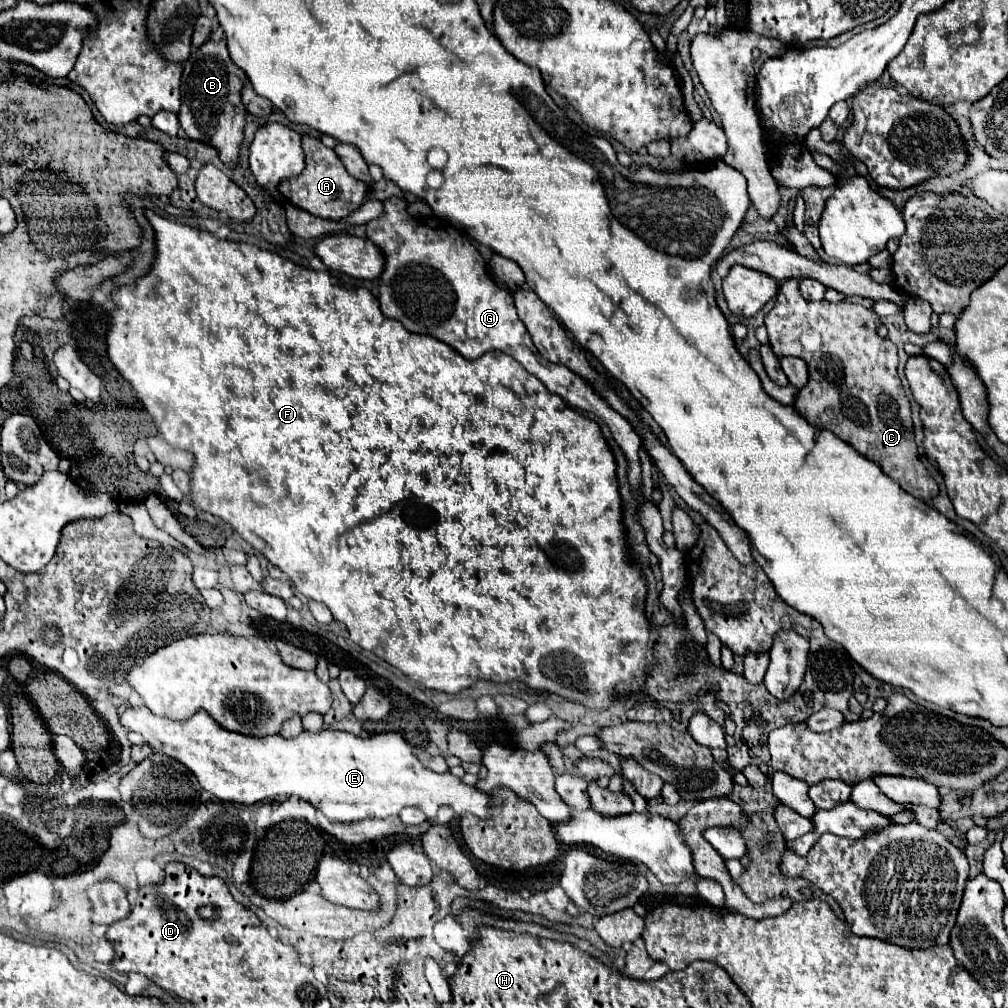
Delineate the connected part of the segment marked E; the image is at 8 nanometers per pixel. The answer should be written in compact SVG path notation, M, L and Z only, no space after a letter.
M134 706L120 716L120 722L128 730L140 732L156 752L188 766L206 792L232 804L252 806L264 798L292 794L318 804L336 822L398 816L404 806L416 806L428 818L434 818L442 806L450 806L458 816L472 812L480 818L486 818L492 808L490 798L474 786L466 786L450 772L436 774L424 768L404 738L394 732L360 738L326 728L320 734L304 730L292 740L282 736L254 738L220 728L204 710L188 720L170 720Z

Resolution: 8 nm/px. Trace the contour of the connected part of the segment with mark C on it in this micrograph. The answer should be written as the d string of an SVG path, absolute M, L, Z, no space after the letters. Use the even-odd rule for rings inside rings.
M796 278L782 280L778 296L774 300L774 308L766 314L766 330L774 354L778 358L782 356L802 358L806 360L808 366L808 374L810 374L808 384L798 392L794 408L808 420L808 424L834 432L852 448L856 448L860 454L880 464L884 474L896 480L908 494L912 494L918 500L928 500L938 494L938 484L934 482L934 478L918 458L914 432L912 432L910 402L906 402L906 394L896 372L898 368L896 346L888 338L878 336L878 326L880 326L880 318L872 310L864 308L862 304L852 304L846 300L838 304L832 304L828 300L806 302L800 296L800 280ZM806 330L818 330L822 338L822 346L818 348L818 352L806 352L802 348L800 334L804 334Z

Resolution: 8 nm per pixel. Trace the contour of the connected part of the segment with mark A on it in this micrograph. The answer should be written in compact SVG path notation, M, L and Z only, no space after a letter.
M308 134L302 136L302 148L304 148L304 162L306 162L304 172L300 172L302 176L292 176L280 182L282 198L326 220L340 220L348 216L350 212L354 212L362 204L362 200L368 196L370 186L350 176L344 164L340 162L340 158L336 156L336 152L332 148L326 148L318 138L312 138Z

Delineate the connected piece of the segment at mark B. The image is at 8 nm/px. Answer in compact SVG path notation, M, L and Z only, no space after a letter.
M208 40L198 50L190 54L184 62L182 74L182 106L178 110L178 120L188 138L212 144L218 150L220 160L228 168L238 166L240 144L244 138L244 124L248 110L240 100L240 88L244 88L246 72L238 68L226 50L226 40Z

